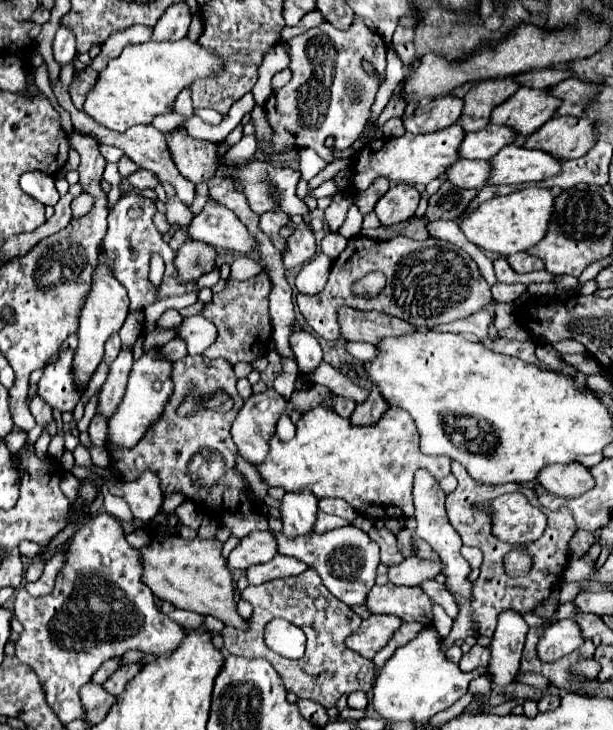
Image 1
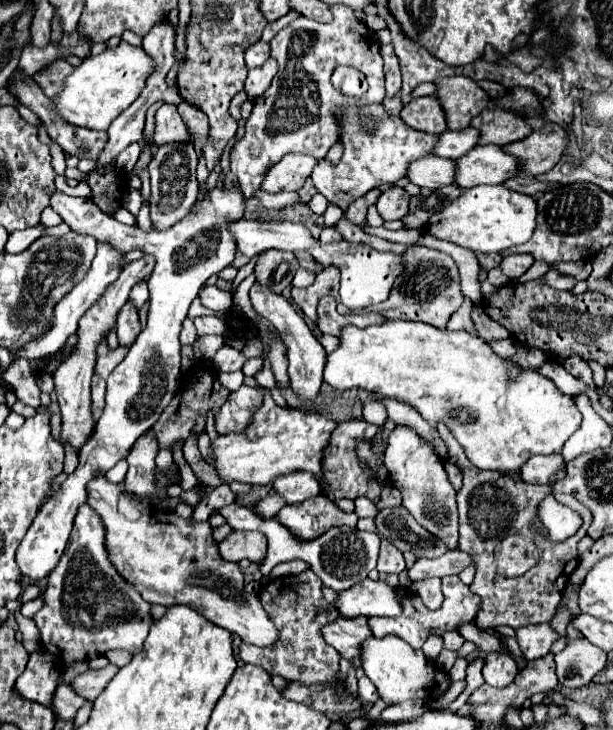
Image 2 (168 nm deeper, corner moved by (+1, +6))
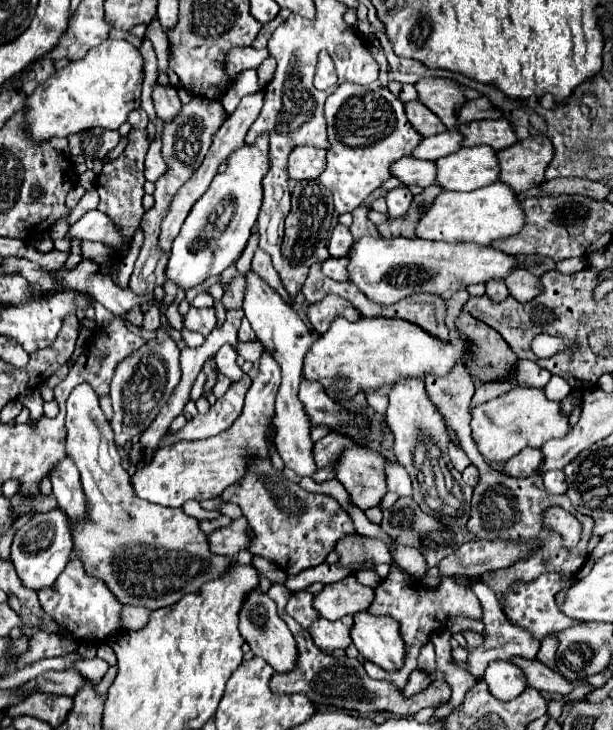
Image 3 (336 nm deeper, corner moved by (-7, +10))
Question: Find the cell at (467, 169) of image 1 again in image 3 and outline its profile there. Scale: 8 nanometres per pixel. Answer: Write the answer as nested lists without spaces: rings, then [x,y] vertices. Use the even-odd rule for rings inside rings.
[[[406,156],[406,158],[400,158],[400,162],[392,164],[392,176],[400,178],[402,184],[406,186],[416,184],[426,188],[436,184],[436,162]]]

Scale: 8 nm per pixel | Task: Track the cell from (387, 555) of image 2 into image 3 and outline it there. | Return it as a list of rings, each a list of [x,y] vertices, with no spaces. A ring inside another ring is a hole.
[[[394,560],[390,564],[388,578],[384,578],[382,584],[376,588],[376,602],[372,602],[368,612],[386,614],[386,616],[396,618],[400,622],[400,632],[402,632],[402,638],[406,640],[406,646],[408,646],[408,664],[404,666],[404,670],[400,670],[400,674],[388,674],[388,672],[380,670],[377,665],[374,665],[369,660],[365,660],[364,663],[364,669],[368,672],[370,678],[390,682],[398,690],[402,690],[406,686],[410,672],[416,670],[420,648],[430,640],[434,628],[444,628],[448,618],[454,620],[456,616],[466,616],[466,618],[472,618],[472,620],[482,620],[482,604],[472,594],[472,590],[468,586],[462,588],[462,584],[458,584],[454,576],[452,578],[444,578],[440,588],[430,592],[430,590],[426,590],[426,586],[418,584],[406,570],[402,570]]]

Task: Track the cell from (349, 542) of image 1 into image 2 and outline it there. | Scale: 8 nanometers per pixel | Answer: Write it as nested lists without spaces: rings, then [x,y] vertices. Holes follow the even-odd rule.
[[[230,504],[230,506],[224,506],[220,510],[220,514],[236,530],[260,530],[260,532],[266,534],[266,538],[268,538],[268,556],[262,562],[262,574],[264,576],[268,576],[270,570],[280,562],[304,560],[304,562],[308,562],[312,566],[312,572],[322,580],[324,586],[332,588],[334,592],[342,592],[346,588],[350,588],[352,584],[364,580],[368,576],[368,572],[376,566],[376,560],[378,560],[380,538],[378,538],[378,534],[372,534],[372,532],[360,532],[358,528],[336,526],[336,528],[328,530],[328,534],[322,534],[320,538],[316,538],[312,542],[300,542],[282,524],[278,524],[274,518],[262,520],[252,510],[244,508],[244,506]]]

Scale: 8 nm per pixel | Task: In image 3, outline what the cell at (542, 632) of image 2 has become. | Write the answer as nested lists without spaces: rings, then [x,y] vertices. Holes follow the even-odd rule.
[[[476,578],[476,580],[470,584],[470,588],[472,588],[472,592],[478,596],[480,604],[484,606],[484,618],[482,618],[482,622],[484,622],[486,636],[484,636],[484,646],[480,646],[480,648],[466,646],[468,652],[470,652],[470,658],[468,658],[468,662],[466,662],[468,672],[470,672],[472,676],[480,678],[480,676],[484,674],[484,668],[486,668],[490,662],[494,662],[494,660],[508,660],[508,658],[512,658],[512,656],[536,658],[536,654],[538,654],[538,650],[540,650],[540,642],[538,642],[528,630],[524,630],[522,626],[516,626],[516,624],[512,624],[512,622],[508,620],[508,616],[500,610],[500,604],[498,604],[494,592],[492,592],[480,578]]]

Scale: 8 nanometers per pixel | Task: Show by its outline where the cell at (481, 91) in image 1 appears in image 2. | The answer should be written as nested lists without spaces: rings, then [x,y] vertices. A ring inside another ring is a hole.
[[[466,76],[436,78],[434,84],[434,96],[440,100],[448,130],[468,128],[470,120],[490,104],[490,96]]]

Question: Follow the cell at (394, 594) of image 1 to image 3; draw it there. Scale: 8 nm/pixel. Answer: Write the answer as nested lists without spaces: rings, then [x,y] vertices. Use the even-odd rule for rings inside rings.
[[[346,576],[340,582],[324,586],[316,596],[316,610],[322,618],[340,620],[364,612],[374,602],[374,588],[356,582],[356,576]]]

